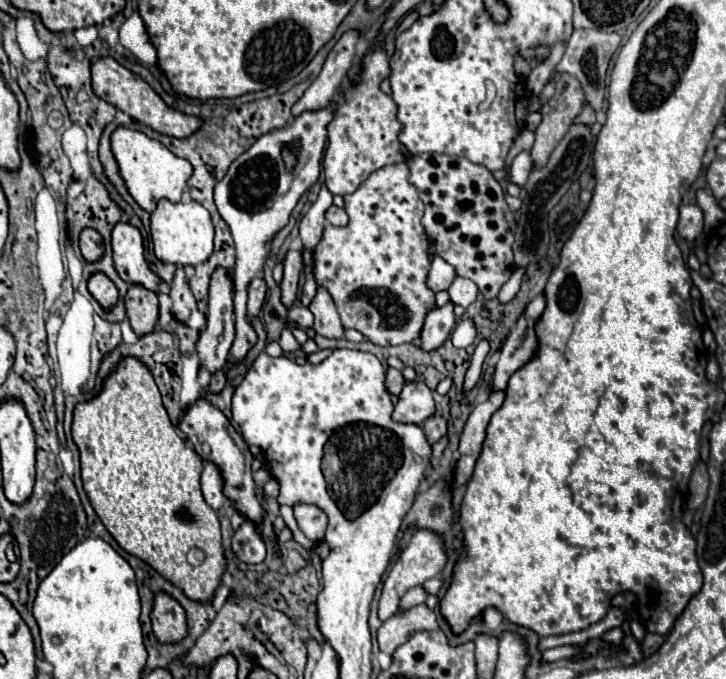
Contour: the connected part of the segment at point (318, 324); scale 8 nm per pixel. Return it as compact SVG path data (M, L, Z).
M318 285L318 291L310 303L310 311L314 313L314 331L330 337L330 339L338 339L344 337L344 327L340 323L340 317L336 313L336 305L332 301L332 297L328 297L328 291Z

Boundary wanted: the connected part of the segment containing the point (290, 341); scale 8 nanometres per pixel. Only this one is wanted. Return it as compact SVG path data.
M282 329L282 335L280 335L280 347L284 349L284 353L296 353L300 349L300 343L296 341L296 337L290 333L290 329Z

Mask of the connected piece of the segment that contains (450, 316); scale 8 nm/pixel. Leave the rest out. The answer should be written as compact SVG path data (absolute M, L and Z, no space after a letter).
M448 303L444 307L434 307L428 311L424 327L422 327L418 343L416 343L422 351L434 351L448 339L452 327L456 323L452 307L454 305Z

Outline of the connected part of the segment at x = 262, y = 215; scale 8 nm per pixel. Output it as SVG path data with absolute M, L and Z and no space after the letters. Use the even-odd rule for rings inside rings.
M336 99L326 107L316 111L304 111L292 123L272 133L262 135L246 153L242 153L228 169L222 181L214 187L214 203L220 217L228 223L234 245L236 245L236 265L234 265L234 309L236 309L236 339L230 349L230 363L244 363L246 353L256 345L256 331L250 323L246 303L248 285L264 269L270 253L270 243L280 229L290 221L290 215L300 201L300 197L318 181L320 163L324 157L324 147L328 139L328 123L336 113ZM292 149L296 153L296 165L288 169L284 165L282 151Z

